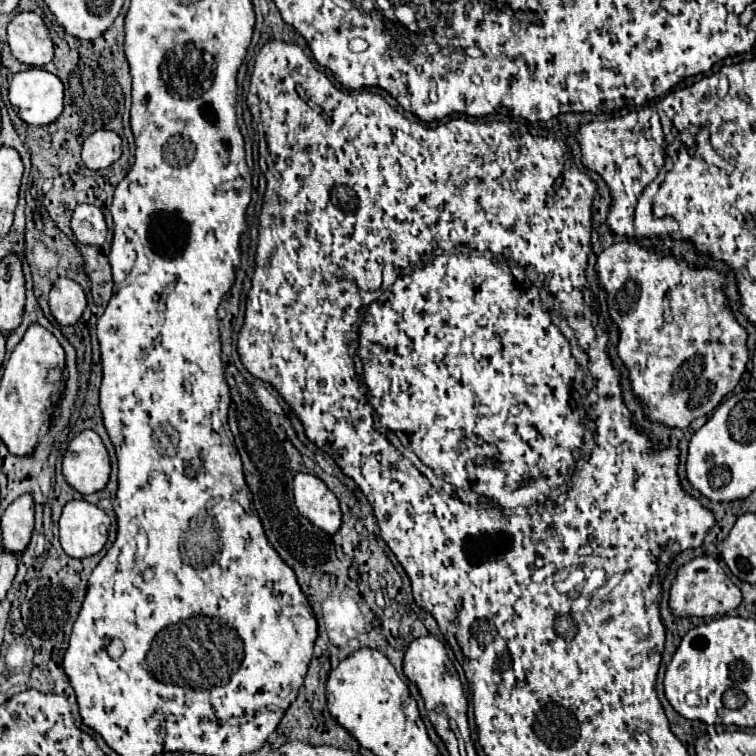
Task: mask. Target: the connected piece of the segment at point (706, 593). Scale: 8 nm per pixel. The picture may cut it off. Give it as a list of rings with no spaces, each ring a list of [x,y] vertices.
[[[697,556],[677,568],[669,592],[669,610],[675,618],[704,618],[723,616],[741,604],[741,590],[727,578],[713,556]]]

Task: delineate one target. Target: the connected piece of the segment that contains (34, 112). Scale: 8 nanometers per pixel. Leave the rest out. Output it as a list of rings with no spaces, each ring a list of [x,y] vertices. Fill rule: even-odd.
[[[41,68],[23,70],[9,82],[9,102],[23,122],[51,124],[63,112],[63,84]]]

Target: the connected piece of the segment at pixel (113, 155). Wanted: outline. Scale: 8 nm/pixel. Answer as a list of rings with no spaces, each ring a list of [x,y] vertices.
[[[97,130],[87,136],[81,148],[81,160],[89,170],[103,170],[121,158],[121,138],[111,130]]]

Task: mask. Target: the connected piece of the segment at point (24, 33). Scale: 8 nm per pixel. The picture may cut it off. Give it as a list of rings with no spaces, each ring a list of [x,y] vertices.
[[[21,12],[9,22],[7,44],[13,56],[23,64],[45,66],[53,60],[53,42],[49,30],[35,12]]]

